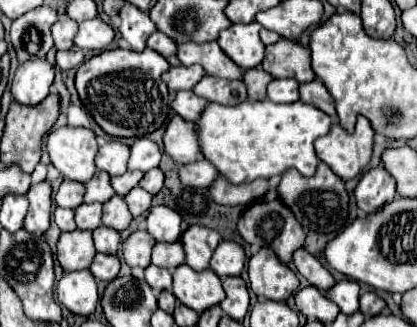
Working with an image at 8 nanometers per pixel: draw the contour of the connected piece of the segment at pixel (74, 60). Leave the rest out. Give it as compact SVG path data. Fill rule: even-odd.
M74 46L74 48L70 48L70 50L64 50L64 52L58 52L58 54L56 54L56 66L58 66L60 70L70 70L70 68L74 68L74 66L80 66L80 64L84 62L84 58L86 58L84 50Z

